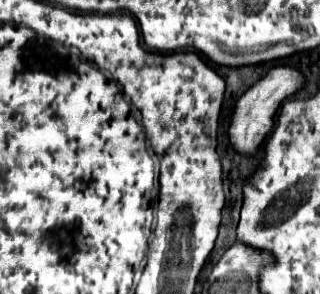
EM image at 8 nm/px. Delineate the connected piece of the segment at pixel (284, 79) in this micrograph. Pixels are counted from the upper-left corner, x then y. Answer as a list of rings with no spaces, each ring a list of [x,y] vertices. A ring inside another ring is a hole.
[[[276,66],[276,68],[270,68],[270,72],[260,82],[256,82],[250,90],[246,90],[244,96],[236,104],[236,110],[234,110],[230,128],[228,128],[230,142],[234,144],[234,148],[238,152],[252,154],[262,144],[262,140],[272,132],[274,114],[276,114],[278,106],[282,104],[282,100],[286,96],[294,94],[302,84],[304,84],[304,76],[298,70],[294,70],[290,66]]]

